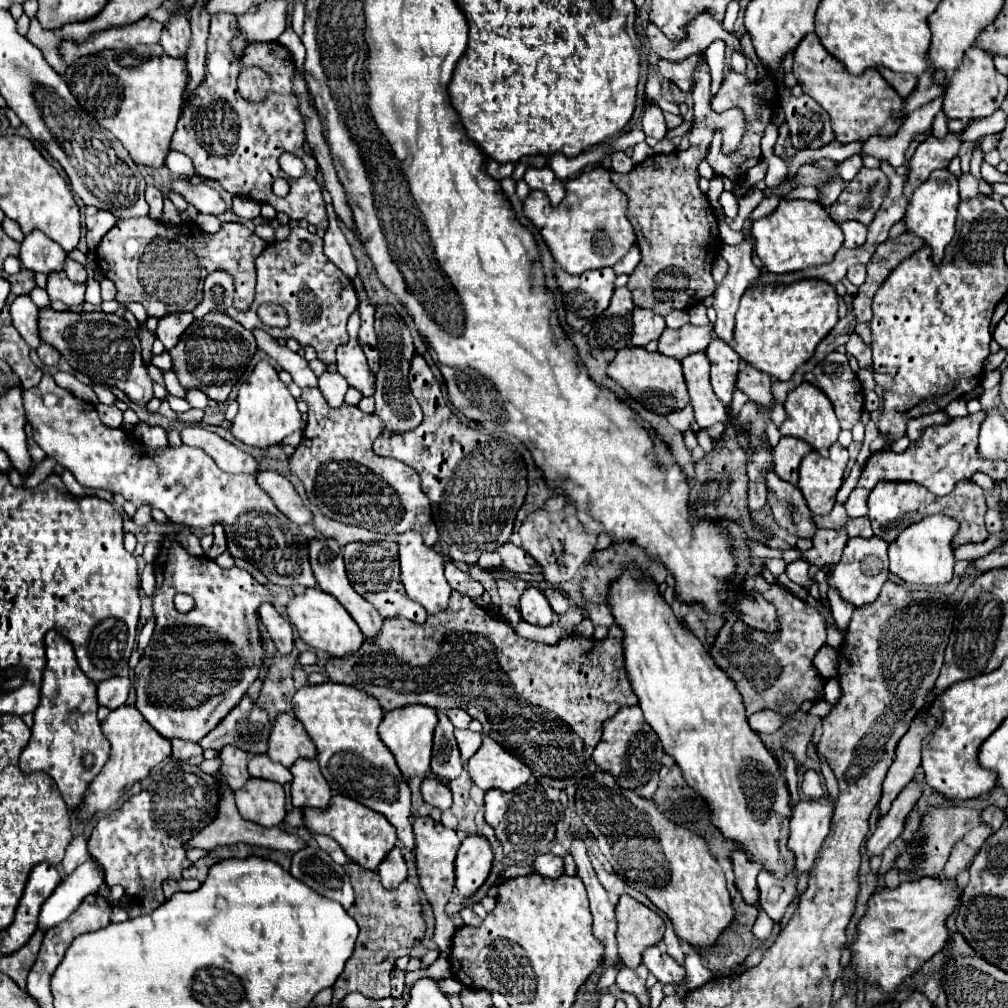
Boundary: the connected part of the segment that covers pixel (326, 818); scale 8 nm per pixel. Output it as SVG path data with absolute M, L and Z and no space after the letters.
M335 795L335 797L331 797L329 807L303 809L303 813L305 813L305 827L311 833L321 833L321 835L333 837L351 861L359 863L361 867L365 867L369 871L375 871L379 867L379 863L383 861L383 857L397 843L393 825L389 825L389 821L385 821L385 817L381 817L381 813L377 813L373 809L365 809L365 805L361 805L349 797Z

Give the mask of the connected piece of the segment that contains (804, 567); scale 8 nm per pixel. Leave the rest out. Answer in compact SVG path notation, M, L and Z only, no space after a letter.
M797 559L795 563L787 565L787 577L805 589L811 589L813 585L813 581L809 579L809 565L803 559Z

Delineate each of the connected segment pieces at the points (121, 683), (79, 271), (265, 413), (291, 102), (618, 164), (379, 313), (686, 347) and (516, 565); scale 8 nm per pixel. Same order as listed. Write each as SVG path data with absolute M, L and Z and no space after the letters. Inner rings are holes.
M115 677L97 685L97 703L107 709L117 709L127 701L127 693L131 689L131 681L125 677Z
M67 257L65 265L63 265L63 271L65 271L73 281L77 281L77 283L87 281L87 273L85 273L83 265L81 265L81 263L77 263L77 261L73 261L71 257Z
M267 361L257 363L257 367L249 375L247 383L243 383L239 387L237 403L239 403L239 413L231 421L229 431L237 441L241 441L249 447L269 449L273 445L279 445L291 433L301 431L301 427L303 427L301 413L297 409L297 401L293 399L289 389L281 383L277 371Z
M215 13L210 20L209 39L207 39L207 71L205 71L205 79L199 83L199 87L193 91L193 95L189 97L187 107L183 109L183 115L177 121L177 131L173 133L173 141L171 141L171 149L185 153L191 161L195 171L201 177L213 179L217 181L227 193L231 193L233 197L247 197L255 203L269 203L275 207L275 211L287 213L289 219L299 221L299 219L307 219L311 225L315 225L317 229L327 229L327 213L325 213L325 203L321 193L321 185L315 179L317 173L317 161L313 157L309 157L303 149L305 143L305 133L303 133L303 117L297 109L297 97L293 95L291 83L293 83L293 73L295 73L295 63L293 57L289 55L289 51L281 45L281 43L253 43L249 45L245 57L241 61L237 61L229 49L229 41L231 35L237 35L237 21L235 15L229 13ZM245 67L261 67L265 73L269 73L271 77L271 89L267 91L267 97L263 101L247 101L241 97L239 89L237 89L237 77L241 73L241 69ZM281 153L293 153L299 155L305 163L307 173L299 179L291 179L287 177L281 167L279 167L279 155ZM277 177L283 177L291 183L291 191L285 197L277 197L271 191L271 185Z
M623 151L611 155L611 169L613 171L617 171L617 173L629 173L633 167L635 167L635 163Z
M379 305L375 309L375 333L379 339L381 367L375 375L377 391L375 391L375 413L385 421L385 431L411 431L423 421L421 407L409 389L409 367L415 353L411 333L403 319L399 319L393 305Z
M687 323L681 329L665 329L661 339L659 339L659 353L675 357L675 359L685 359L687 355L701 351L709 345L709 341L713 339L713 325L703 325L703 327L695 327L691 323Z
M505 543L503 547L497 549L501 555L501 567L511 571L511 573L541 573L541 565L537 565L537 561L533 561L533 557L529 557L529 553L525 553L523 549Z

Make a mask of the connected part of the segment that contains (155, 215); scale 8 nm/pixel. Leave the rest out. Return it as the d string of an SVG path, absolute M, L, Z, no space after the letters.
M147 187L145 199L150 207L149 217L153 220L160 221L163 215L164 206L164 198L161 191L155 189L155 187Z

